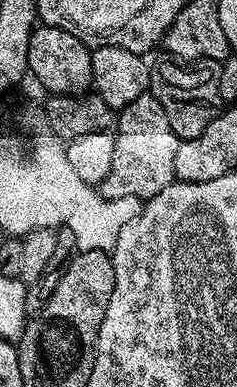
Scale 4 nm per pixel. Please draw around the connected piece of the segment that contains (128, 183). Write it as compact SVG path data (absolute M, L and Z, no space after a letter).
M151 92L139 96L139 100L131 100L131 104L116 115L113 143L115 156L111 160L111 172L107 172L99 187L103 197L135 196L148 200L175 181L175 152L179 152L182 139L175 136L171 120L167 120L167 112L163 112L163 104L159 104Z

